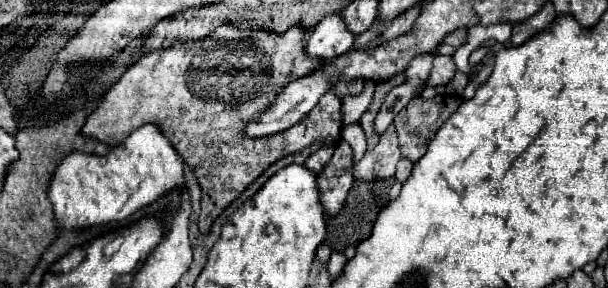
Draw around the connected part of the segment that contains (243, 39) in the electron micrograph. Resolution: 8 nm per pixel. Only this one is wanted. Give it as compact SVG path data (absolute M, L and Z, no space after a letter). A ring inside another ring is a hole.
M224 23L214 33L196 41L178 41L140 57L106 93L104 101L88 115L82 127L82 133L114 145L138 127L156 123L198 175L202 185L200 233L210 233L212 223L272 163L306 149L314 141L324 145L338 143L342 131L342 101L330 89L322 97L320 109L314 109L316 113L312 111L302 123L272 137L248 137L244 131L252 117L262 115L290 81L320 69L326 61L306 55L308 29L300 25L276 33ZM264 65L268 65L268 71ZM268 141L272 145L266 145Z

